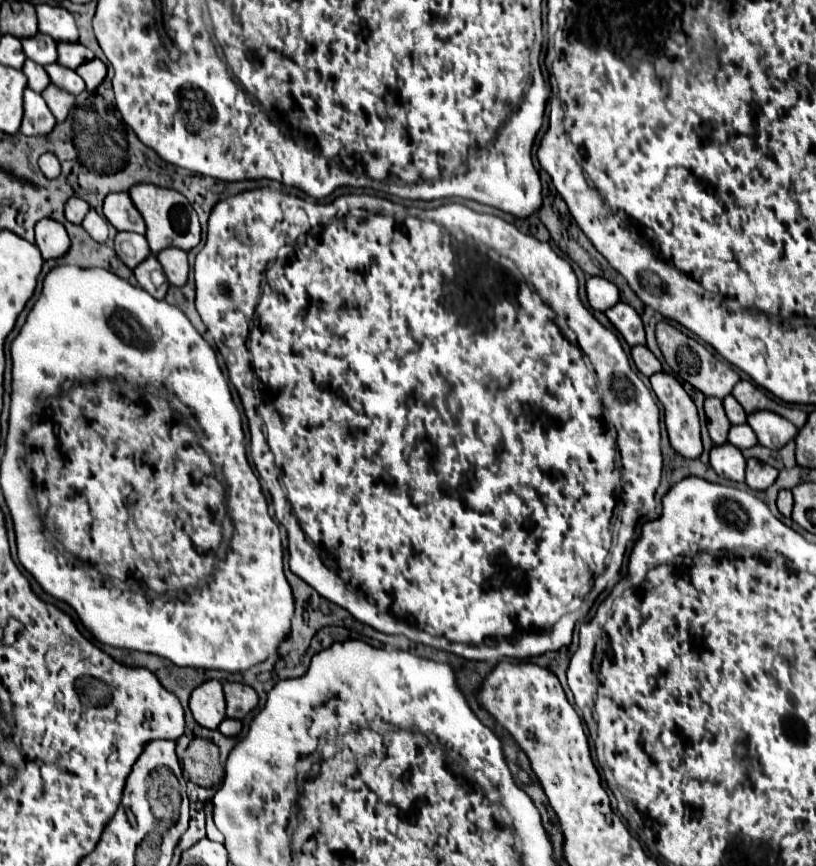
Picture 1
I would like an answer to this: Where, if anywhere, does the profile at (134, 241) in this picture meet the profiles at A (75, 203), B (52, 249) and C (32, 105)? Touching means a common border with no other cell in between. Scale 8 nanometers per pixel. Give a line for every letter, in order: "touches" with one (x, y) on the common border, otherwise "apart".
A: apart
B: apart
C: apart

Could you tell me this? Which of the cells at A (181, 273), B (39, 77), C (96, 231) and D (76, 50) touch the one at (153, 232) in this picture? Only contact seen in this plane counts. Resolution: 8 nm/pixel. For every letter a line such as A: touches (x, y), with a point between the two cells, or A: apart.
A: touches (172, 246)
B: apart
C: apart
D: apart

